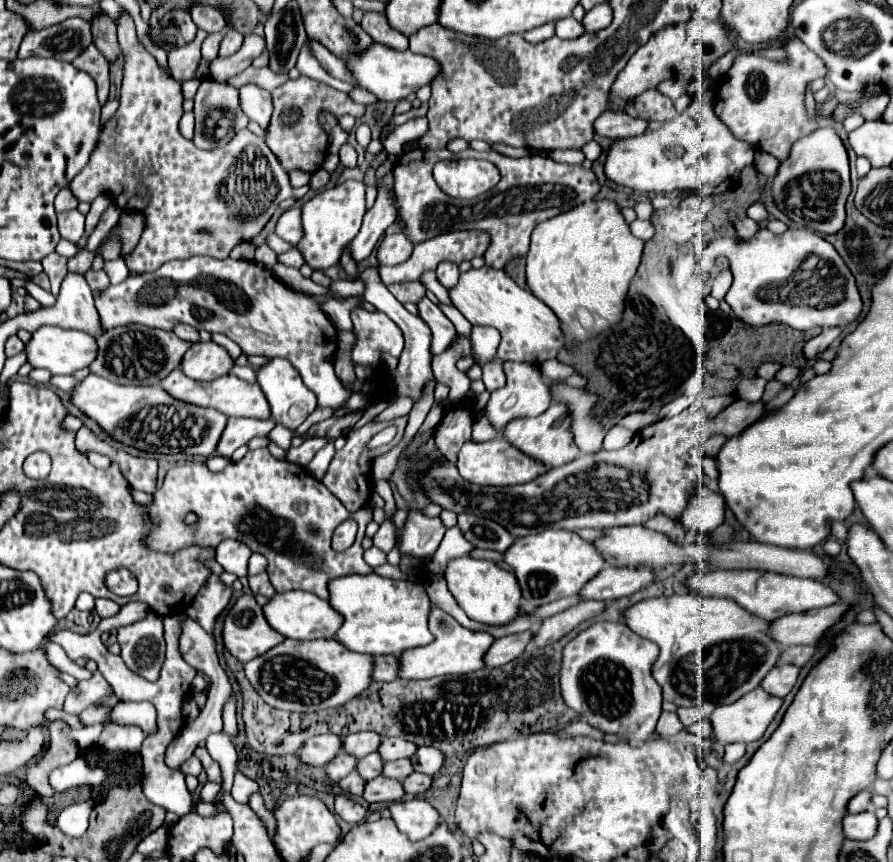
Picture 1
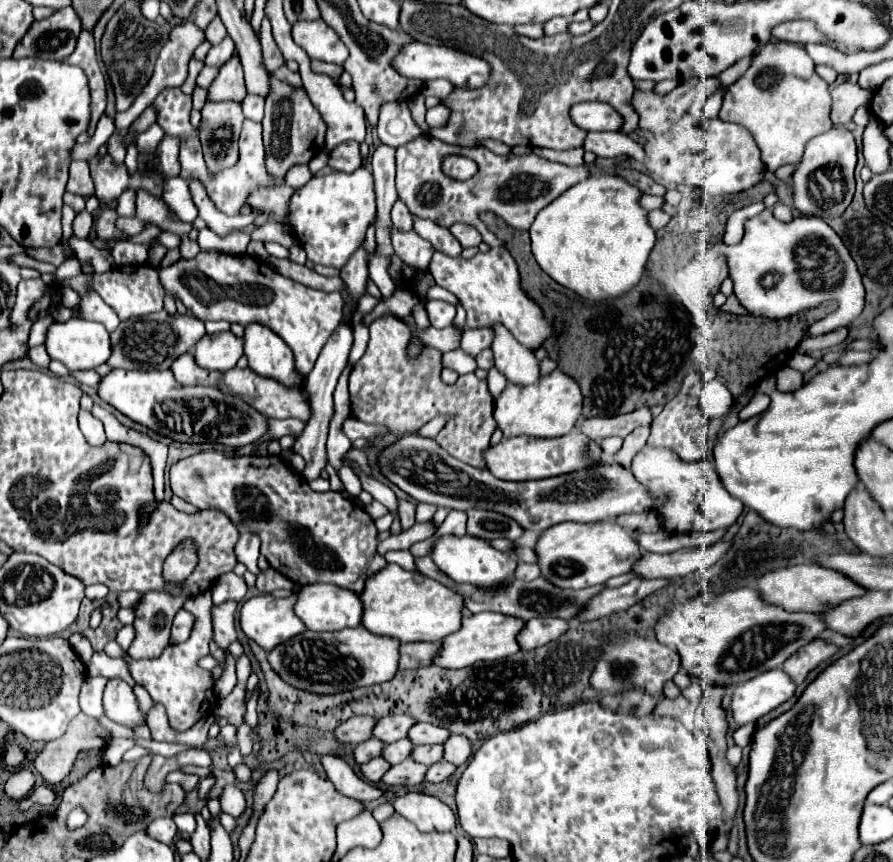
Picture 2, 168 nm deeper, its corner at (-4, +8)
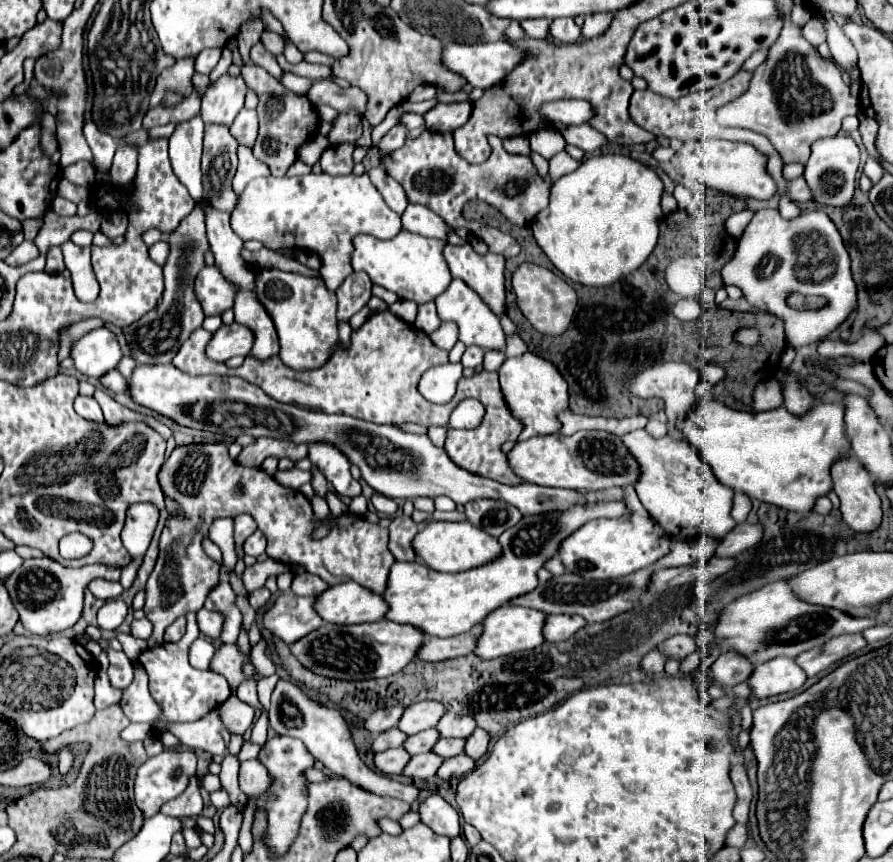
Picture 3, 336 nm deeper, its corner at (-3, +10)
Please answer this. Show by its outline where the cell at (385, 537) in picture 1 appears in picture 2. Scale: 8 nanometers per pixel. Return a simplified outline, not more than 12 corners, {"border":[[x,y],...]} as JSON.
{"border":[[399,502],[399,520],[403,528],[413,526],[413,502]]}

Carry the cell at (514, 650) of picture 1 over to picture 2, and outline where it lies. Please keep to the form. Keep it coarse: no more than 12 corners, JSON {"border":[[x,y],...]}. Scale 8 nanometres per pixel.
{"border":[[533,618],[517,640],[535,650],[569,630],[567,620]]}

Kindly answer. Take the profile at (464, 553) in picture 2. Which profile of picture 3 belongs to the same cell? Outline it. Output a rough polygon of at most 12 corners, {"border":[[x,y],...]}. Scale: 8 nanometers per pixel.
{"border":[[428,522],[412,542],[438,572],[466,572],[502,554],[470,522]]}

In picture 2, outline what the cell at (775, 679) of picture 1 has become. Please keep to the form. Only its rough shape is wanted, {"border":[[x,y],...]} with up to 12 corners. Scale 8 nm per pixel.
{"border":[[813,640],[783,664],[801,684],[813,668],[829,660],[839,646]]}

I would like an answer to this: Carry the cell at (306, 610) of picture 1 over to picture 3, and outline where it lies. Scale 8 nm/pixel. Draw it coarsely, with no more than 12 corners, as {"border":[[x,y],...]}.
{"border":[[356,582],[326,588],[314,610],[330,624],[384,618],[382,596]]}

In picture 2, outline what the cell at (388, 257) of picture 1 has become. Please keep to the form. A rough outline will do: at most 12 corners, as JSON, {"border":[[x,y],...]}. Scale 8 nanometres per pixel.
{"border":[[403,200],[391,210],[391,222],[401,232],[413,228],[413,214]]}

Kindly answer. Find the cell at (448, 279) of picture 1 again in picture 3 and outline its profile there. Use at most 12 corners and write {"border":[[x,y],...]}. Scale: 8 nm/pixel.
{"border":[[408,204],[402,226],[408,232],[448,240],[448,224],[420,204]]}

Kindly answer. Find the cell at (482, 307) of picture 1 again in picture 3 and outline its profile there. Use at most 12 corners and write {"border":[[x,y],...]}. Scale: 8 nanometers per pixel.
{"border":[[444,246],[452,278],[506,312],[504,256]]}

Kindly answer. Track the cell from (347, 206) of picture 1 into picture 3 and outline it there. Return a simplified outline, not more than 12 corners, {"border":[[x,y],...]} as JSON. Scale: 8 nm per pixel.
{"border":[[368,172],[252,180],[232,230],[318,254],[328,290],[352,238],[400,216]]}

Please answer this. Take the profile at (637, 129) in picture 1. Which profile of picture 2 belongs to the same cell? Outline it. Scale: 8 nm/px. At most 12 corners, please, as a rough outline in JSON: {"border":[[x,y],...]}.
{"border":[[603,102],[573,104],[573,124],[591,130],[619,130],[621,116]]}

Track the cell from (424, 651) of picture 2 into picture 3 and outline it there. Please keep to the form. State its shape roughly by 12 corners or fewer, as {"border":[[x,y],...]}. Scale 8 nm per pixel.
{"border":[[472,634],[452,638],[428,636],[416,658],[442,662],[472,654]]}

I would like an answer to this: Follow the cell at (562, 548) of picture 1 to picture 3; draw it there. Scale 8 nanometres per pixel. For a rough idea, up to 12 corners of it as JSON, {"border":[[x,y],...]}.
{"border":[[626,486],[630,516],[594,518],[560,542],[566,572],[608,580],[670,552]]}

